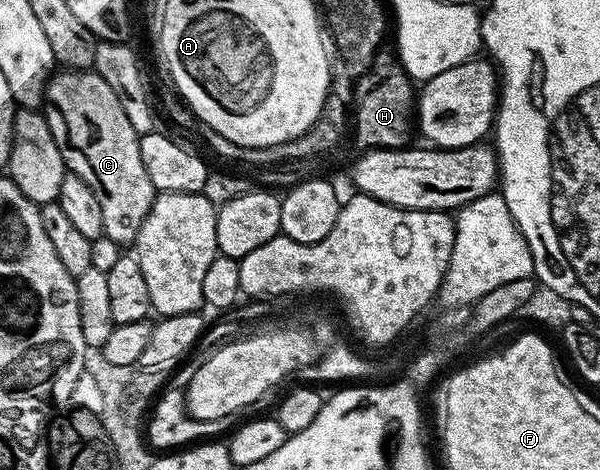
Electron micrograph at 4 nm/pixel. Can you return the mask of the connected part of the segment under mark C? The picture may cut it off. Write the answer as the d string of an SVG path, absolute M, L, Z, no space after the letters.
M60 70L49 79L44 88L42 111L50 126L50 134L54 134L54 142L58 142L65 169L71 175L82 178L82 182L86 182L86 186L94 190L94 198L98 198L98 206L102 206L104 235L121 246L135 245L138 230L142 230L142 222L152 205L154 189L150 174L146 174L146 166L142 166L140 136L134 126L130 126L130 118L126 118L122 102L118 102L114 90L110 90L110 86L106 86L106 82L94 70Z

